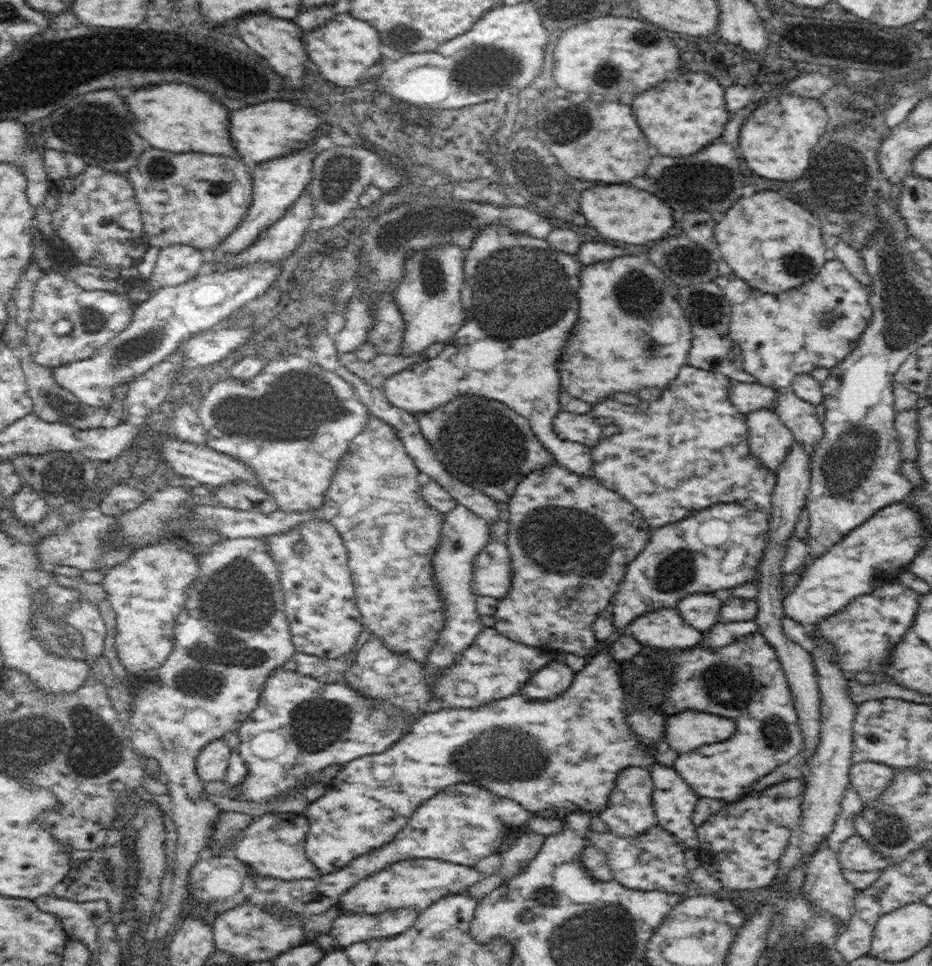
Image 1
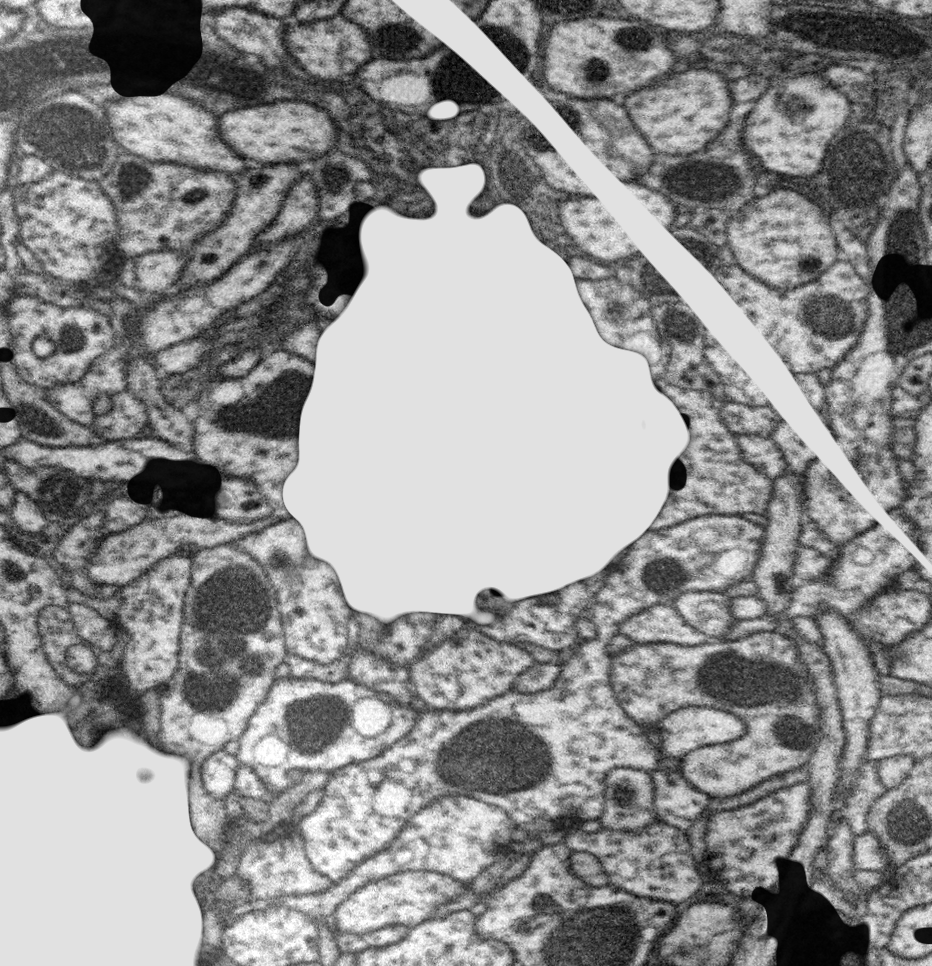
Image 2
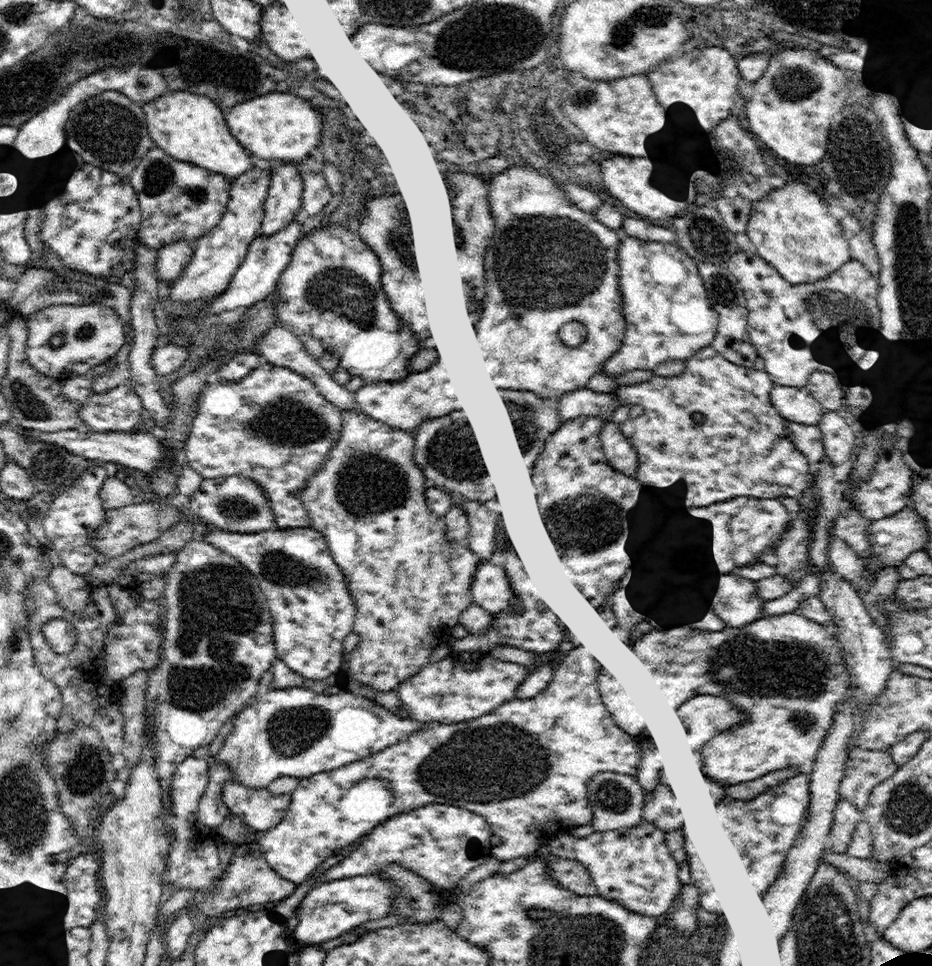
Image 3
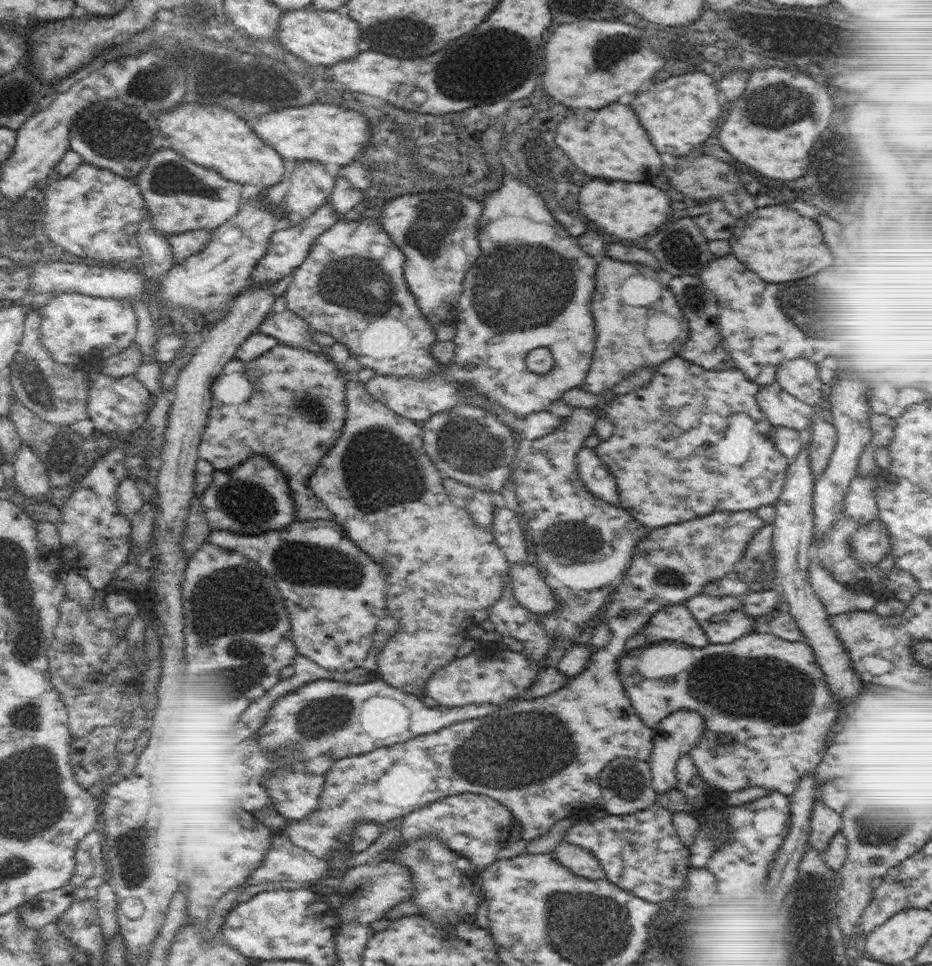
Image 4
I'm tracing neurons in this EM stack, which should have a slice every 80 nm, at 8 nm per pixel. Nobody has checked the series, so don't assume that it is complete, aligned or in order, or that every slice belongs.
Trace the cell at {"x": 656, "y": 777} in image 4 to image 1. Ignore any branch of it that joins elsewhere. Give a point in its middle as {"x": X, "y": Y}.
{"x": 686, "y": 731}

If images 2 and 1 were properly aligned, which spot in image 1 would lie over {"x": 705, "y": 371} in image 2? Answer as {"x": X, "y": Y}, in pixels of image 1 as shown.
{"x": 727, "y": 350}

